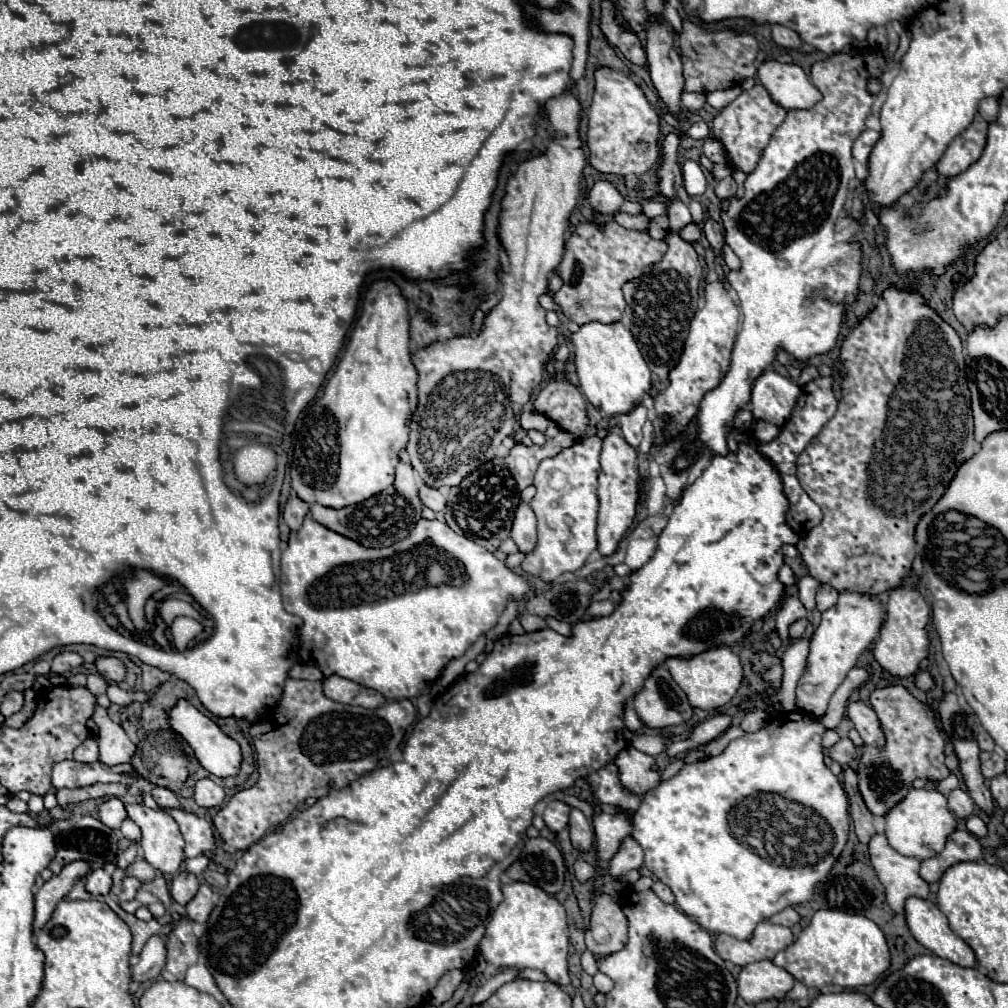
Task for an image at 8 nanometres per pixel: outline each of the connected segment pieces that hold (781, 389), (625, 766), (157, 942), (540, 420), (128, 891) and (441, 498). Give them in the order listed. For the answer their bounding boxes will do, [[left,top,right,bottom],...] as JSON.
[[750,370,800,426],[614,748,660,796],[132,934,166,982],[520,410,550,432],[120,876,142,902],[420,486,446,512]]

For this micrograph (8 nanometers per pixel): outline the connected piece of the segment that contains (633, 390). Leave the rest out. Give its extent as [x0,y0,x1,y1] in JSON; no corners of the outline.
[570,322,650,416]

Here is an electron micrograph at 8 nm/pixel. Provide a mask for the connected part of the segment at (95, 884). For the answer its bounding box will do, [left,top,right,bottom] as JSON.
[86,864,116,898]

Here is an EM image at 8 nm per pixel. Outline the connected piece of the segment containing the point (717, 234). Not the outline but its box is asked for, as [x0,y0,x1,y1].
[704,216,724,254]

